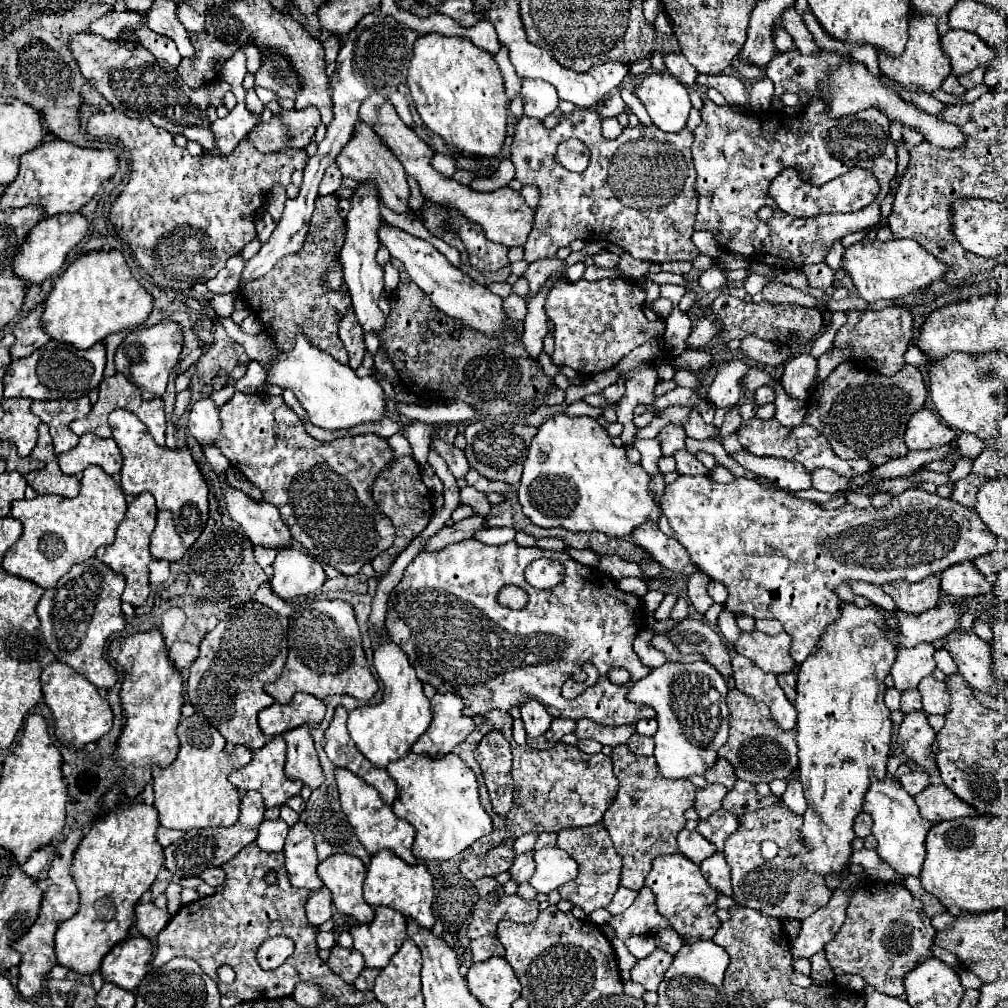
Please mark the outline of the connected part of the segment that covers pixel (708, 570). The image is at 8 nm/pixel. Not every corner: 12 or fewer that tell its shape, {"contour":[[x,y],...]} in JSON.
{"contour":[[680,476],[662,510],[724,610],[798,664],[840,584],[920,582],[1000,548],[920,488],[826,510]]}

